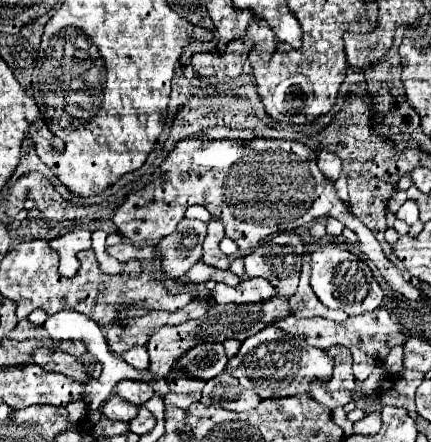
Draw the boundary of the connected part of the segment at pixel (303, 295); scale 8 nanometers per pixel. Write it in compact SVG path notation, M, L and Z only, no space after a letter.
M305 255L305 259L303 259L303 269L301 269L301 279L299 279L299 287L297 287L297 291L295 291L295 295L291 295L291 299L287 299L289 301L289 307L291 307L291 311L293 311L293 315L295 317L325 317L325 319L333 319L333 321L345 321L347 319L347 315L343 313L343 319L341 319L341 315L339 313L335 313L335 311L331 311L331 309L327 309L323 303L319 303L319 299L317 299L317 295L311 291L311 285L309 285L309 277L311 277L311 265L309 265L311 261L307 259L307 255Z

